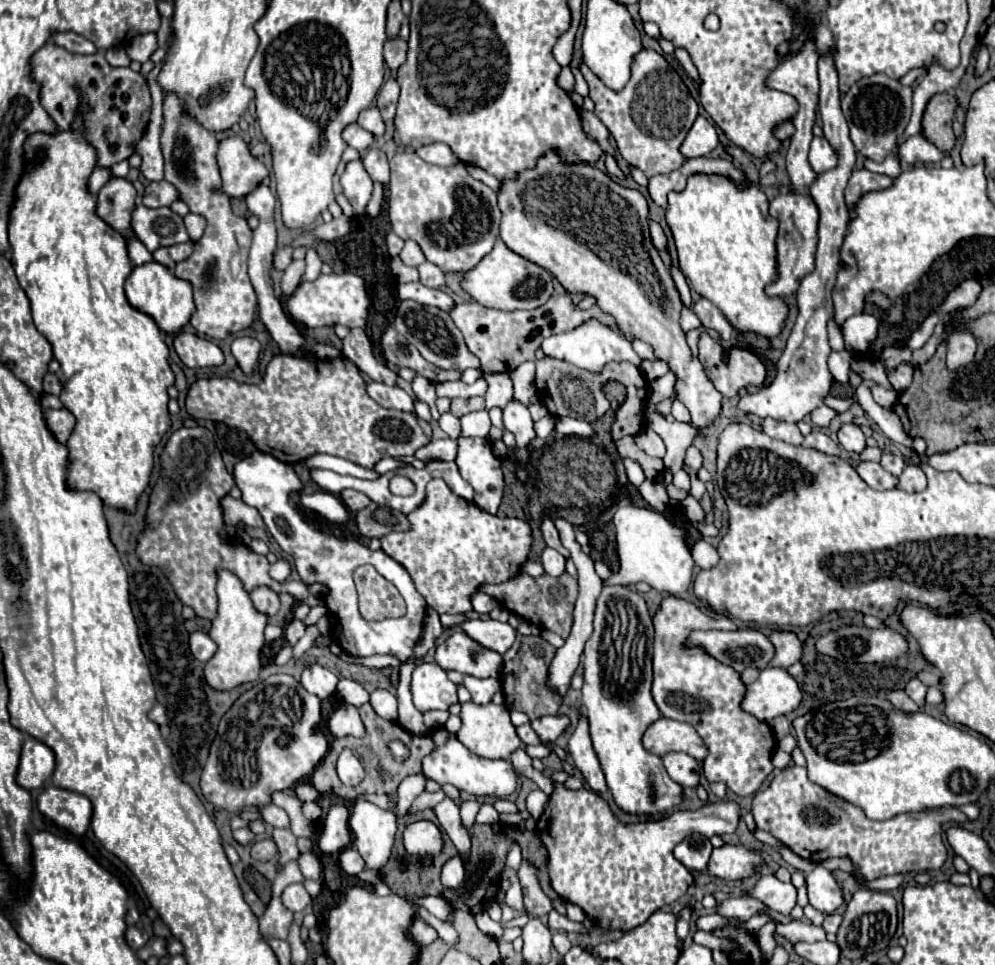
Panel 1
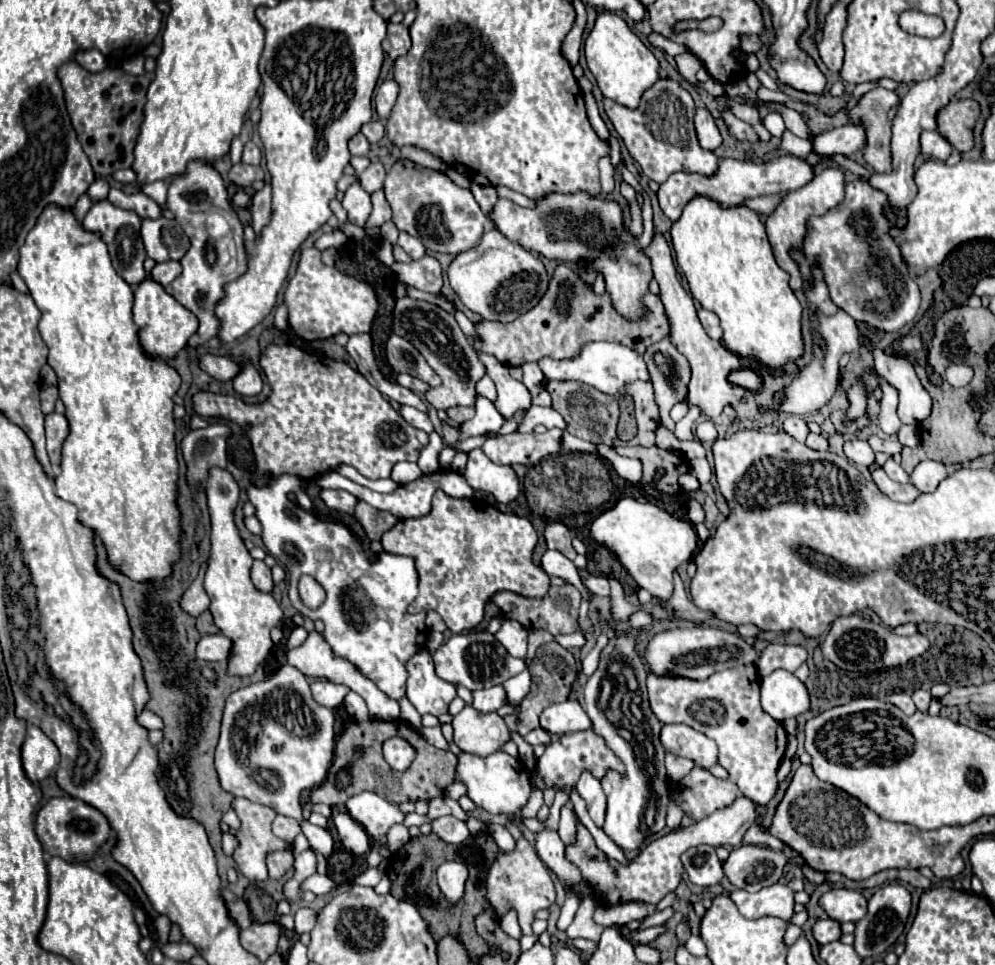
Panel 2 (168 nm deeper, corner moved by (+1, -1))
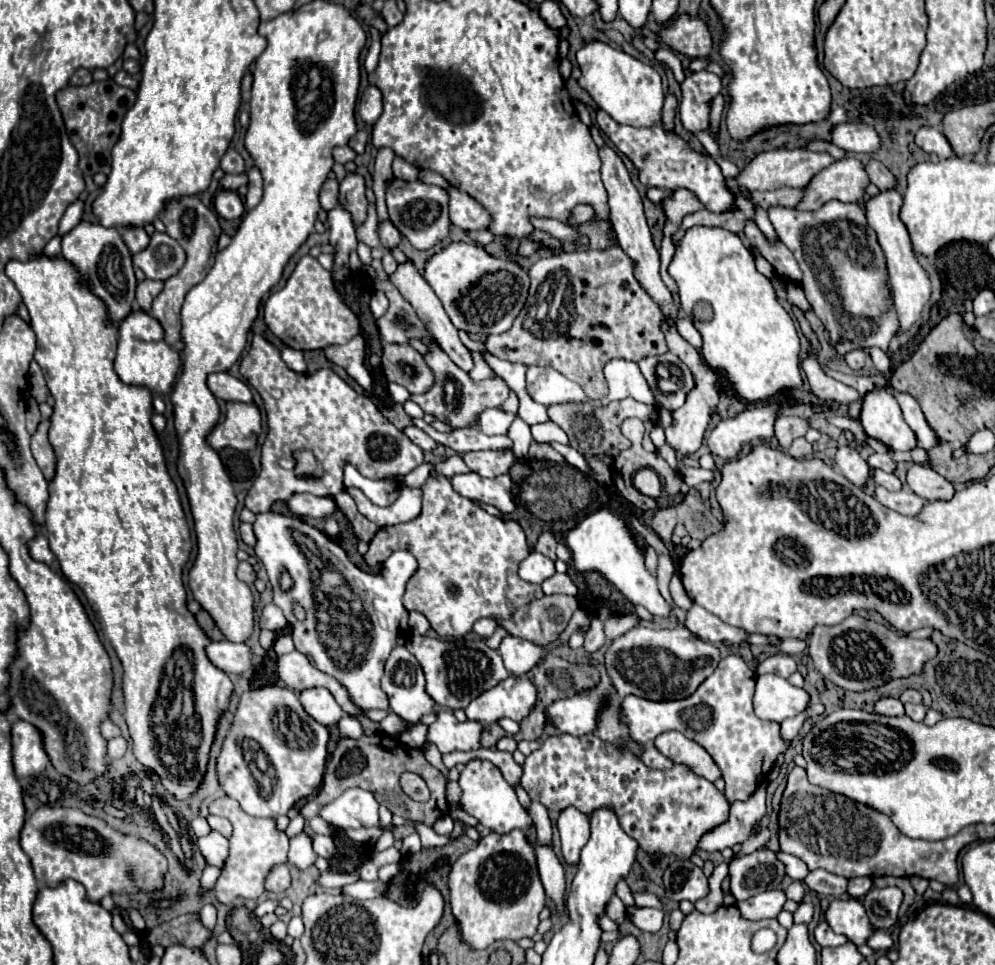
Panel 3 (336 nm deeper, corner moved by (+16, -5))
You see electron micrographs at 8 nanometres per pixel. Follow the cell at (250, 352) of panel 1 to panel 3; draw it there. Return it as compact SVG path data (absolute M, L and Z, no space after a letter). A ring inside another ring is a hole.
M228 402L226 420L210 432L208 444L214 450L230 446L240 452L250 452L256 448L260 430L262 430L262 418L258 408L254 408L252 404Z

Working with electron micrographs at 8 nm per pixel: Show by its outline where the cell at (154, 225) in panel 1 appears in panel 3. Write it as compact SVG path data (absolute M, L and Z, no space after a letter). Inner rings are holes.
M154 232L146 250L134 254L134 264L144 270L146 278L162 282L172 278L184 266L184 260L186 260L184 248L168 234L160 232Z

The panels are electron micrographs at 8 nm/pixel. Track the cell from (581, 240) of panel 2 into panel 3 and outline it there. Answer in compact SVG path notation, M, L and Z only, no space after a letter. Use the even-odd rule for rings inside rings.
M458 188L446 190L450 196L450 222L462 230L486 230L490 214L472 196Z

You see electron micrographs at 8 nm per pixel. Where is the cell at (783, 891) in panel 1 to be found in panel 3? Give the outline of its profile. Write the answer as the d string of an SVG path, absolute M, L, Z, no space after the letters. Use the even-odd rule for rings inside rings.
M768 890L744 902L736 902L736 908L748 920L764 920L764 918L776 918L782 912L784 902L786 902L786 896L782 890Z

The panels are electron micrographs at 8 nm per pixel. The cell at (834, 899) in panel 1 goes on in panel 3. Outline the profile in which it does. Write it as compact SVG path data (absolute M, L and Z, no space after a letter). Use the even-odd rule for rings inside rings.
M850 898L850 900L832 900L826 912L826 920L836 934L848 936L856 946L866 944L866 940L876 932L872 924L868 924L868 914L864 906Z

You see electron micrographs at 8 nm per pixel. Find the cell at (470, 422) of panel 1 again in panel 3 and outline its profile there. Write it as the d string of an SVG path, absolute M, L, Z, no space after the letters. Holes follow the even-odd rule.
M496 408L484 410L480 414L478 426L486 434L506 434L510 424L514 422L514 418L516 418L516 414L512 414L512 412L504 412L504 410L496 410Z

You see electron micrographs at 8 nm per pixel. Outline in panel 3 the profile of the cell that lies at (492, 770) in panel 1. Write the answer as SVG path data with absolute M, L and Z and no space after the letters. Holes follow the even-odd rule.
M472 760L470 764L466 764L466 768L460 772L460 788L462 788L460 808L466 814L478 818L478 822L484 824L486 828L490 828L492 832L508 834L514 828L528 830L532 826L532 818L522 808L522 804L518 802L518 798L514 794L514 788L504 780L502 772L492 762Z

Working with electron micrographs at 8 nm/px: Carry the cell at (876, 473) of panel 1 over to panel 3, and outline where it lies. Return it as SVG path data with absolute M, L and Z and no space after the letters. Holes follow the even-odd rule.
M876 486L876 500L880 504L884 504L884 506L888 506L888 508L900 512L900 514L904 514L904 516L918 516L920 510L922 510L922 506L926 504L924 498L916 496L908 488L902 488L898 492L890 492L890 490L882 488L882 486Z

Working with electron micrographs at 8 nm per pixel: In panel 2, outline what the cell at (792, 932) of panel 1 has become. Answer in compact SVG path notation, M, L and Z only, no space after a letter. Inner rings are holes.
M817 920L811 928L813 932L813 938L819 942L819 944L829 944L833 940L839 940L841 936L841 930L839 930L839 922L837 920Z

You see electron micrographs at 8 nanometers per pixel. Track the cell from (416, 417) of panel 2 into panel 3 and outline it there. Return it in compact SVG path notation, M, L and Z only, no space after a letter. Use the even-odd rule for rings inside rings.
M408 426L408 428L404 428L404 434L406 434L414 444L418 444L424 452L434 452L434 450L438 448L438 444L436 444L426 432L422 432L422 430L416 428L416 426Z

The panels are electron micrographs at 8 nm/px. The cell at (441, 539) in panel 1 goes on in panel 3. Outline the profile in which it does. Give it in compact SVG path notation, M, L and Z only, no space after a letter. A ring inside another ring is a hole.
M440 472L430 474L428 480L420 486L420 490L422 490L420 516L410 520L410 522L404 522L404 524L380 528L378 534L370 542L370 550L364 554L364 562L368 566L382 564L398 548L404 548L416 556L418 570L408 580L406 594L404 594L404 608L406 610L416 610L416 612L424 614L428 618L430 626L442 638L466 636L468 632L472 632L472 626L476 620L480 620L480 618L506 620L520 606L530 604L532 600L538 600L540 596L544 596L544 592L538 584L528 584L528 582L518 578L518 564L530 554L526 534L518 522L514 522L514 520L502 522L496 516L482 510L472 500L458 496L452 490L450 480Z

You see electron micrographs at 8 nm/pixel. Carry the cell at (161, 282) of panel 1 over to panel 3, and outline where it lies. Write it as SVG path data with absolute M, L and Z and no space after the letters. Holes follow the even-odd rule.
M134 310L118 328L118 354L114 360L114 370L124 384L144 386L158 394L170 394L172 382L180 368L180 354L164 342L162 326L146 312Z

